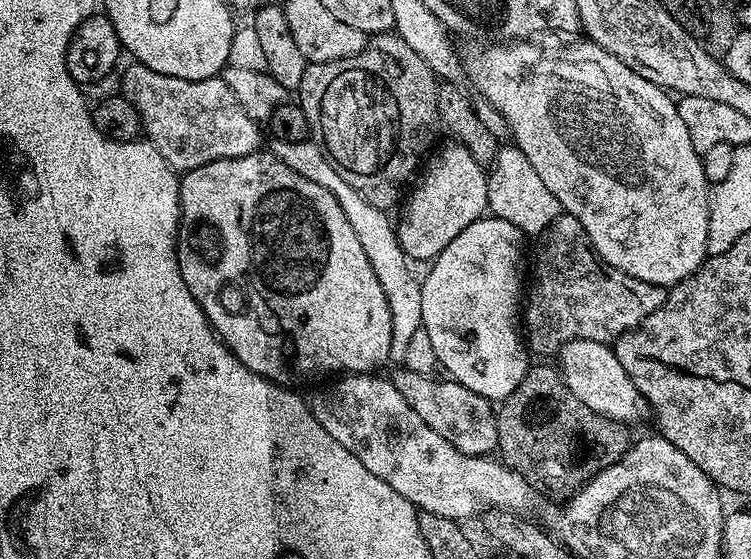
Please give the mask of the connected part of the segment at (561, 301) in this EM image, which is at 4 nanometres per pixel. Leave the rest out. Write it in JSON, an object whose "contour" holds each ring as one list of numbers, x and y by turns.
{"contour":[[562,214,550,226,540,233,536,244,536,257,532,260,532,289,526,292,526,311,522,316,522,328,526,333,526,344,540,358,559,353,562,345,572,340,589,340,611,345,622,334,634,330,654,310,666,302,668,288,654,282,642,282,614,266,604,263,592,249,586,230,578,218]]}

